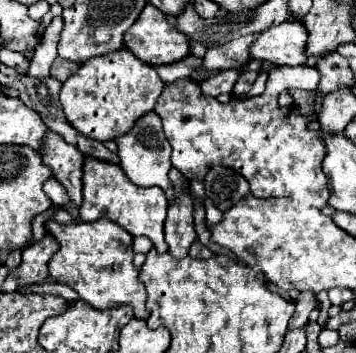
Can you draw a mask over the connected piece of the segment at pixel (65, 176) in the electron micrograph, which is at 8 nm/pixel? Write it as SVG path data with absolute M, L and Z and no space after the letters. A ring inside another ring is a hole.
M50 131L50 141L46 141L42 163L52 169L52 177L66 189L76 207L82 203L82 161L84 155L74 149L74 145L68 145L62 137Z

